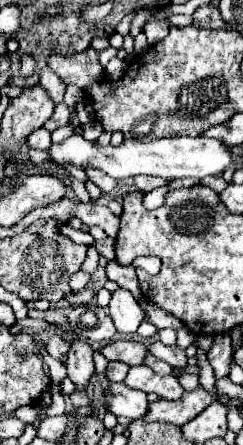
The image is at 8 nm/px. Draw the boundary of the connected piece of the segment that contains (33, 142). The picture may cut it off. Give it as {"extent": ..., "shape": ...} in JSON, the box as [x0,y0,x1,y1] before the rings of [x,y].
{"extent":[26,128,50,150],"shape":[[[40,128],[36,132],[32,132],[26,140],[26,144],[30,148],[38,148],[38,150],[46,150],[50,146],[50,132],[46,128]]]}

